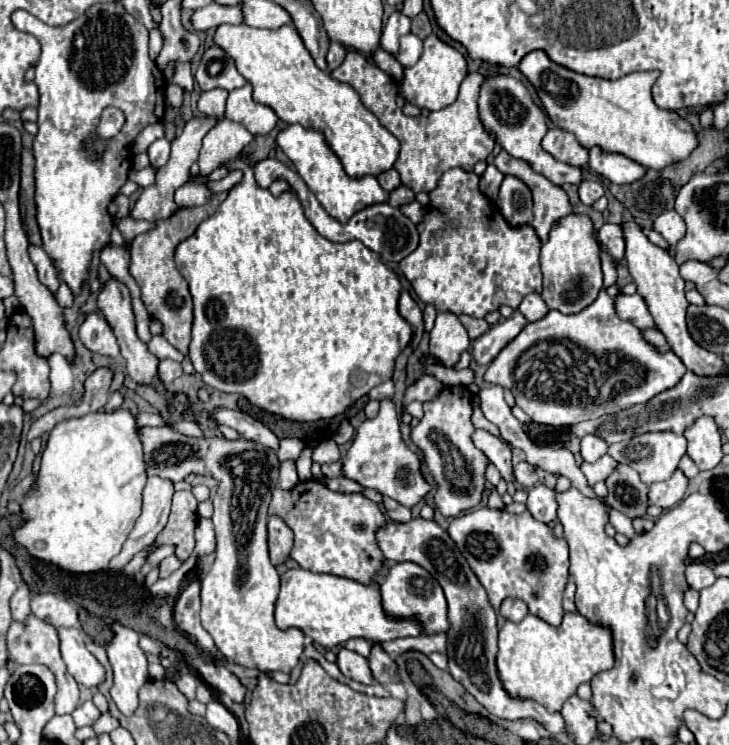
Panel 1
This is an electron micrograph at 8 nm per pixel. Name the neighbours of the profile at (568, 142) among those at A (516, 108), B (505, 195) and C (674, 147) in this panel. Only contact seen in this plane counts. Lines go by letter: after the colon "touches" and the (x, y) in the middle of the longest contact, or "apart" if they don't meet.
A: touches (554, 157)
B: apart
C: touches (574, 137)

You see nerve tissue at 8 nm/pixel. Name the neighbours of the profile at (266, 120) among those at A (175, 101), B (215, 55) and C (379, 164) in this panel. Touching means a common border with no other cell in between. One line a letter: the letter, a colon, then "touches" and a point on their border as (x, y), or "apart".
A: apart
B: touches (238, 87)
C: touches (260, 102)

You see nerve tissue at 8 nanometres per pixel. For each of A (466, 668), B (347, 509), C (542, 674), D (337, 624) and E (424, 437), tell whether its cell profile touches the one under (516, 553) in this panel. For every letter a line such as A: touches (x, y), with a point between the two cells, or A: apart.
A: touches (471, 569)
B: apart
C: touches (546, 621)
D: apart
E: touches (461, 513)

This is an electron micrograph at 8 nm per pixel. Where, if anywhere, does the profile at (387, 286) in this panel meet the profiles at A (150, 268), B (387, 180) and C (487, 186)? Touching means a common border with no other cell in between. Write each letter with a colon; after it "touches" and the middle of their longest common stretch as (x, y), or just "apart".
A: touches (191, 235)
B: apart
C: apart

